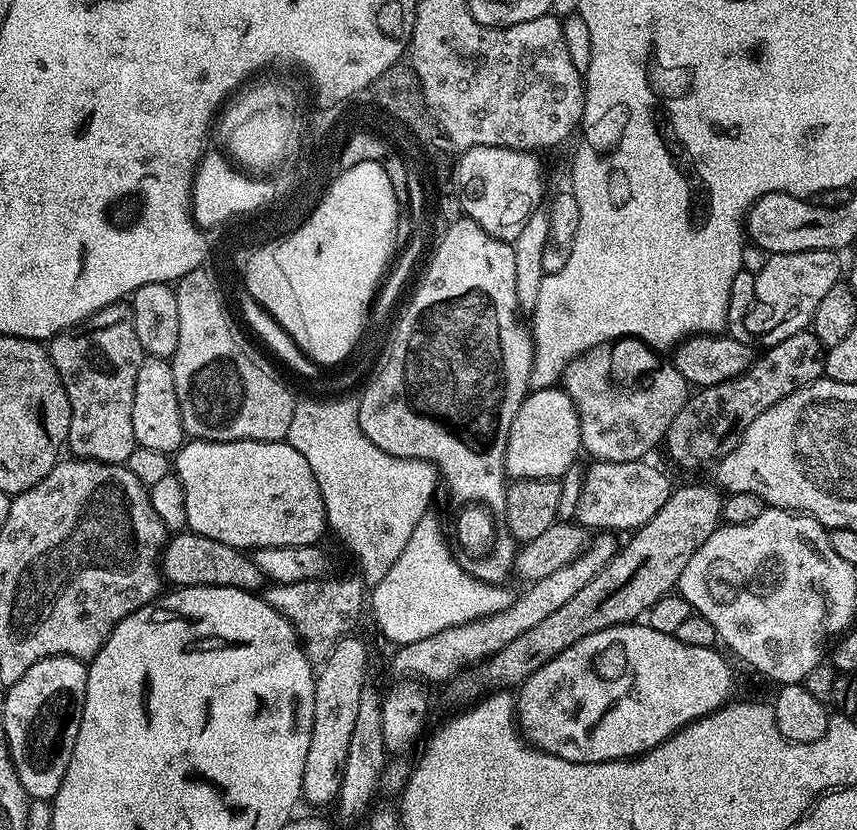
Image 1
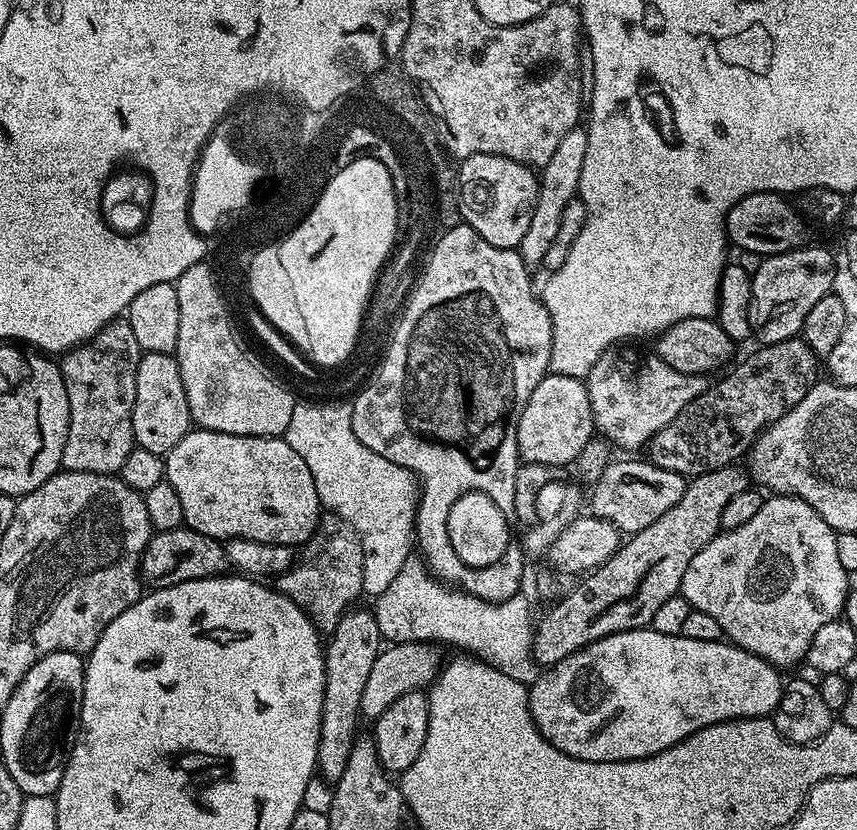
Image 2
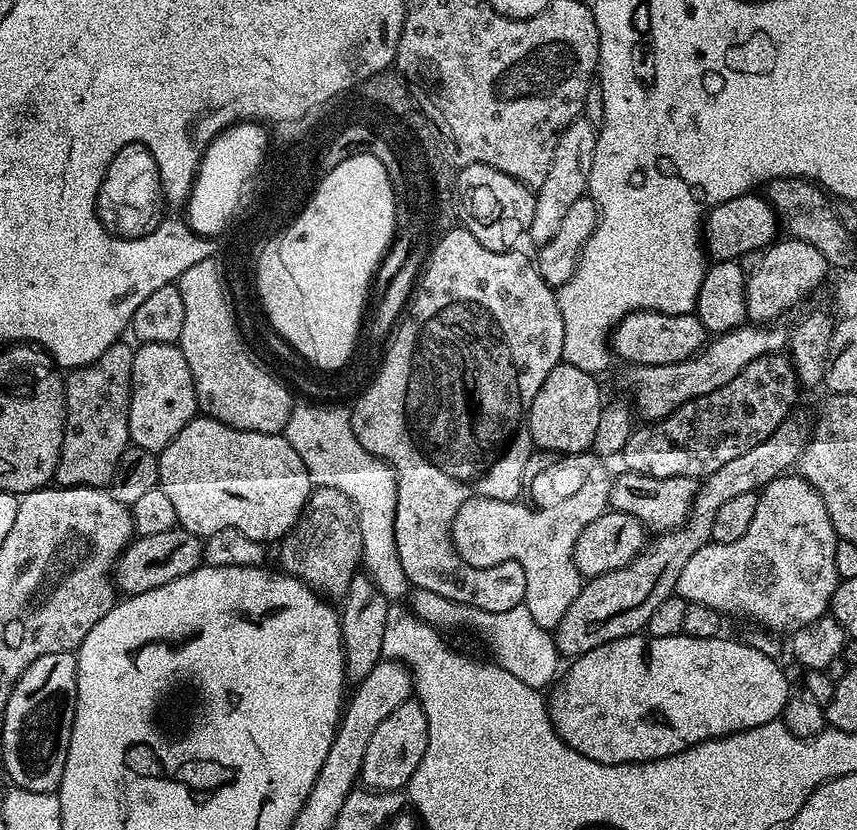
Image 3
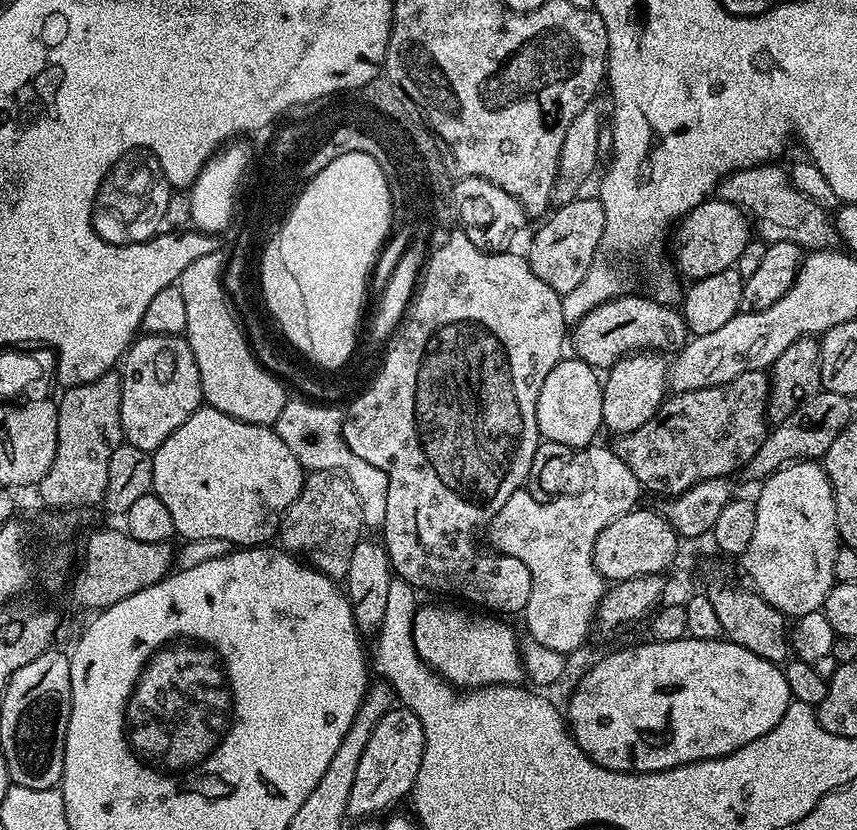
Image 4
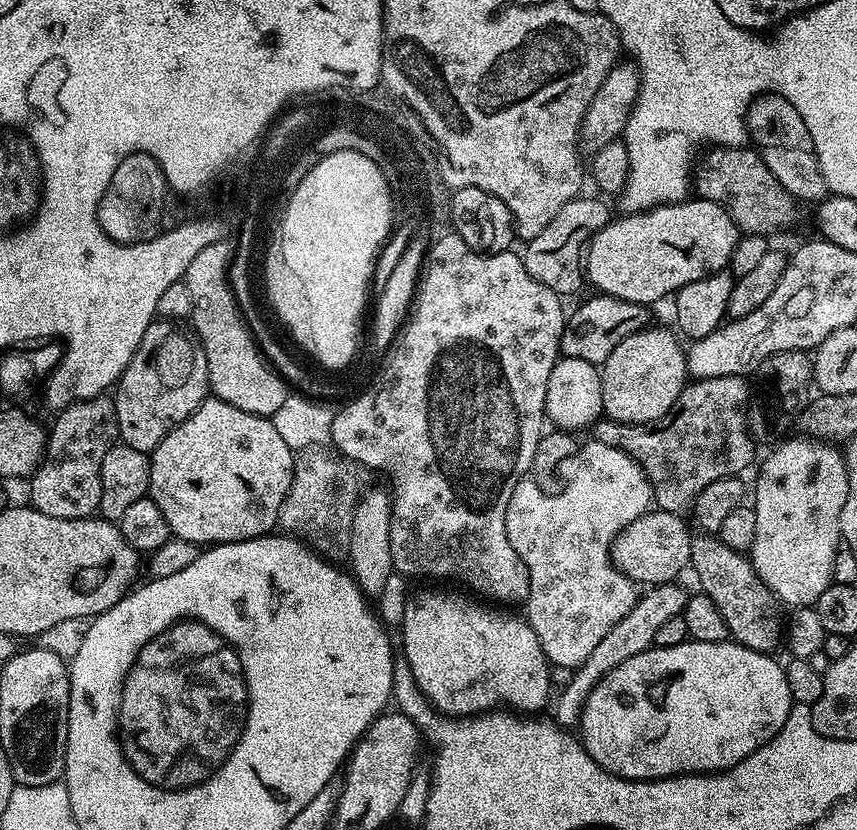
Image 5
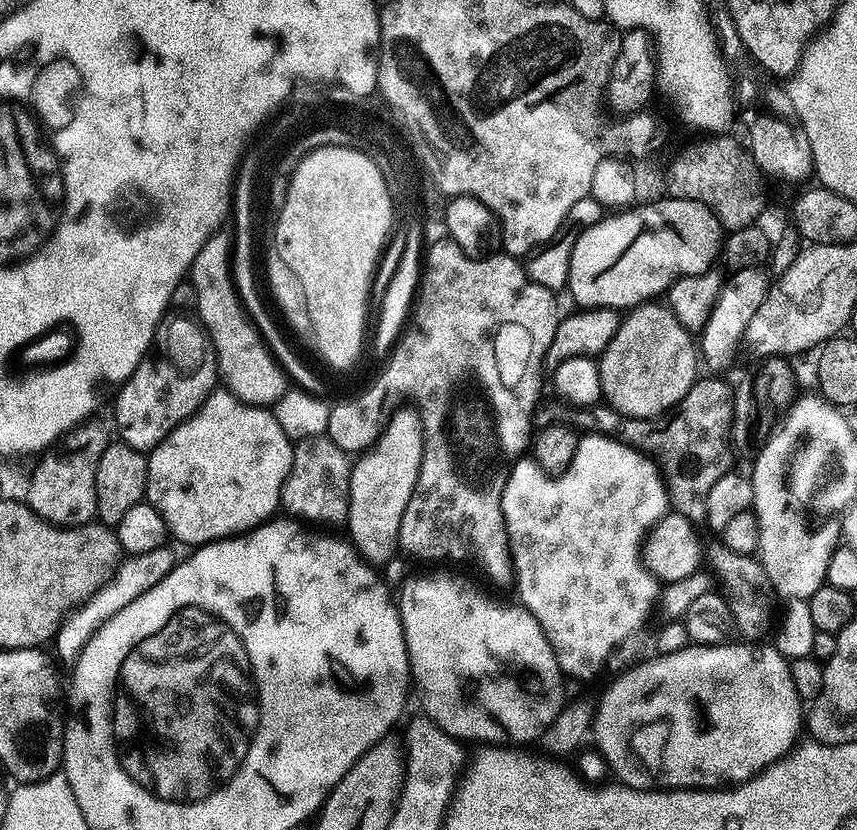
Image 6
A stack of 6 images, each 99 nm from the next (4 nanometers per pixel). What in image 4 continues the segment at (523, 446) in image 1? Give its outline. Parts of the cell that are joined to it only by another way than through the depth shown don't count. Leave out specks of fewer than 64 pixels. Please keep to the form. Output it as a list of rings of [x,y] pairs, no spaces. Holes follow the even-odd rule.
[[[562,358],[546,374],[542,390],[538,390],[536,417],[538,430],[544,440],[558,442],[563,448],[587,448],[593,443],[599,432],[602,432],[602,390],[604,385],[597,369],[586,362],[575,358]]]

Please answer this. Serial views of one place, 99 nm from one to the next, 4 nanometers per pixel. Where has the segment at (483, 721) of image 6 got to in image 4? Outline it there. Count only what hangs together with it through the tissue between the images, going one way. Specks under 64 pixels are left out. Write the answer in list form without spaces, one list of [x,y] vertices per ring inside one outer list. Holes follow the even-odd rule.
[[[417,607],[414,622],[412,623],[412,637],[418,654],[427,662],[433,672],[444,677],[449,684],[460,690],[482,688],[485,684],[519,685],[526,676],[524,663],[521,660],[521,641],[516,641],[515,634],[500,621],[503,619],[493,618],[488,614],[477,614],[475,611],[472,612],[463,612],[460,608]]]

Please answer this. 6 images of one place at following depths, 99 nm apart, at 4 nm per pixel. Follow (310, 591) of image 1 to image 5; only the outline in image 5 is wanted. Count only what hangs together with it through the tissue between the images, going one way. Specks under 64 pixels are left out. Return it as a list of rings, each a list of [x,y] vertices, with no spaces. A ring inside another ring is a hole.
[[[331,447],[299,449],[292,462],[290,490],[280,507],[279,527],[303,540],[313,552],[319,552],[333,562],[343,561],[350,550],[350,534],[358,499],[356,476],[347,466]]]

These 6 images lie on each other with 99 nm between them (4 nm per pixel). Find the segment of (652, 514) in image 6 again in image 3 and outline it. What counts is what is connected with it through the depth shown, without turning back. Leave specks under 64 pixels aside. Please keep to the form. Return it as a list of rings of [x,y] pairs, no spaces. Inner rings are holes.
[[[598,474],[588,483],[588,488],[580,492],[580,496],[556,508],[556,512],[534,510],[528,507],[527,503],[516,500],[491,500],[485,496],[478,496],[474,500],[466,501],[458,510],[452,523],[452,541],[460,557],[471,568],[495,566],[503,564],[505,560],[518,562],[522,570],[526,570],[528,581],[534,582],[534,594],[525,596],[523,604],[529,608],[530,615],[538,626],[547,630],[555,630],[562,622],[566,610],[570,610],[574,598],[578,598],[582,587],[582,577],[574,559],[578,534],[582,534],[582,530],[586,530],[586,526],[594,522],[594,518],[609,511],[608,495],[611,489],[612,480],[605,474]]]

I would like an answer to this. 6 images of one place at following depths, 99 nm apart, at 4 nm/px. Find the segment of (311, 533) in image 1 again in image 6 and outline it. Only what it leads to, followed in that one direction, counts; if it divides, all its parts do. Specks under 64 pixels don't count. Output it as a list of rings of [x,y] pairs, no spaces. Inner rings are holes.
[[[214,390],[200,403],[200,409],[194,415],[188,417],[187,420],[183,420],[159,446],[147,453],[147,503],[153,504],[162,514],[173,541],[176,539],[181,540],[184,544],[192,544],[188,546],[199,546],[208,544],[211,540],[227,540],[230,536],[239,536],[241,532],[248,532],[252,528],[257,528],[259,524],[263,524],[266,520],[271,520],[277,515],[278,509],[281,507],[280,495],[282,494],[282,486],[286,482],[286,474],[290,474],[293,447],[293,441],[289,440],[287,434],[282,430],[282,426],[278,426],[275,411],[269,410],[264,406],[242,402],[230,391]]]

